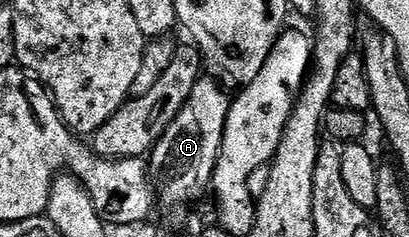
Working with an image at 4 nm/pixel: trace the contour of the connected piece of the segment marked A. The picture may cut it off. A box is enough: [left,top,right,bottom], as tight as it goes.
[150,79,229,215]

